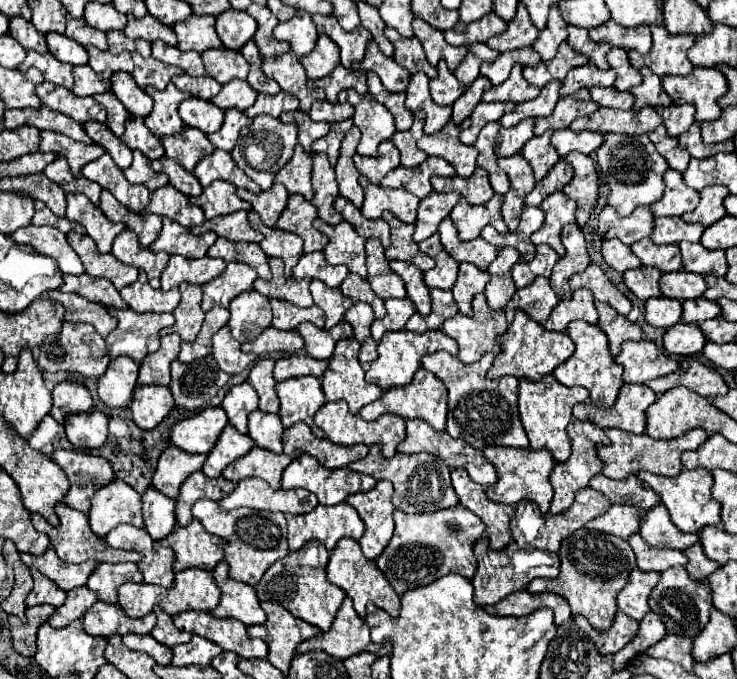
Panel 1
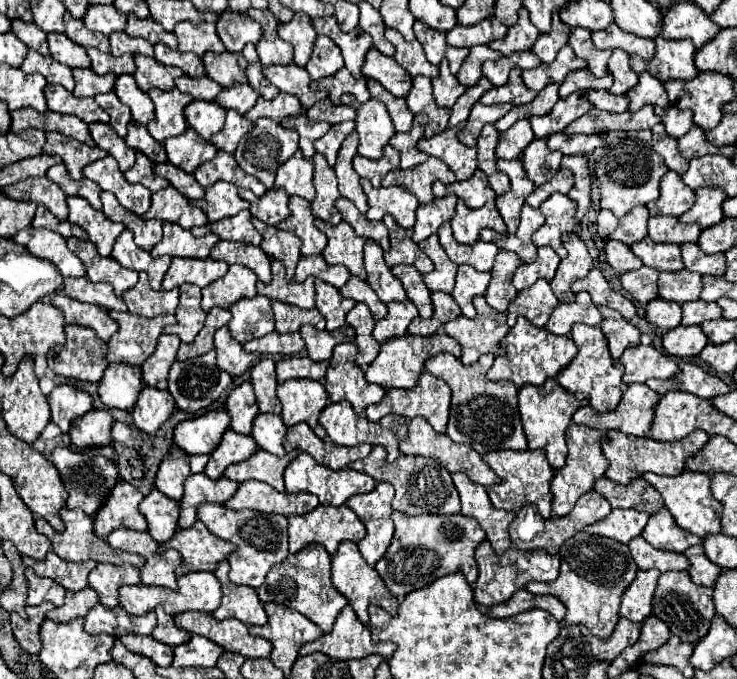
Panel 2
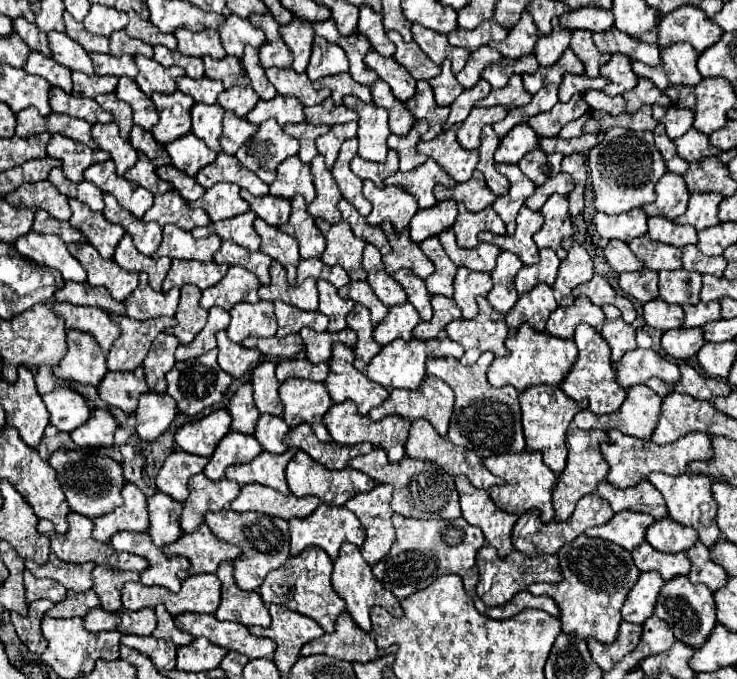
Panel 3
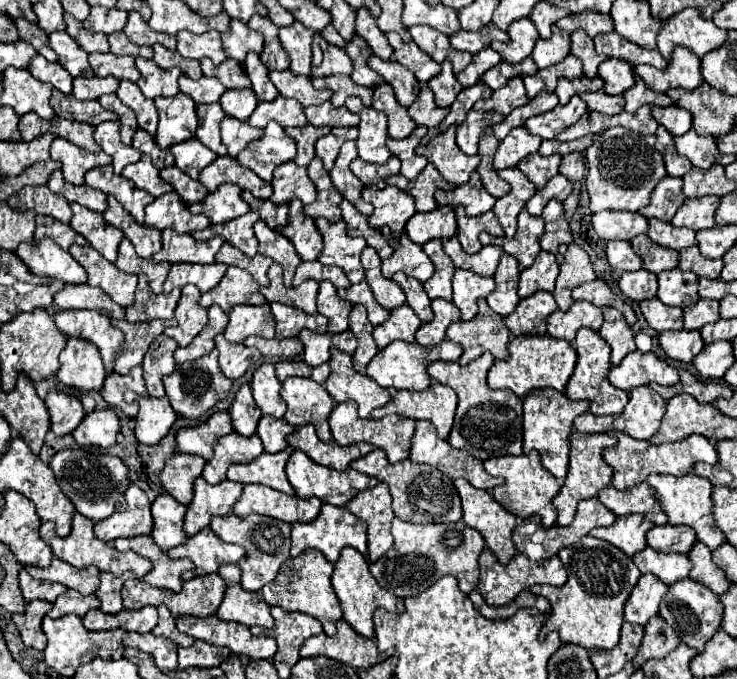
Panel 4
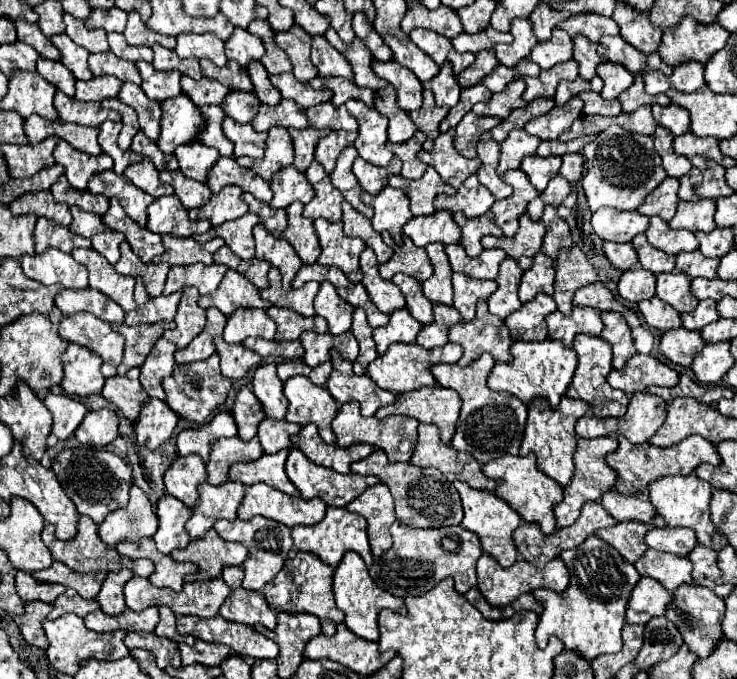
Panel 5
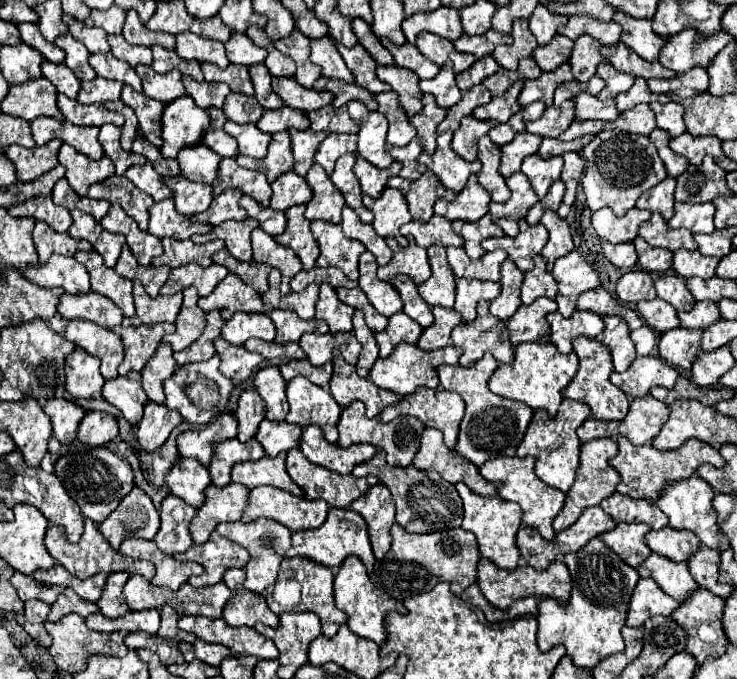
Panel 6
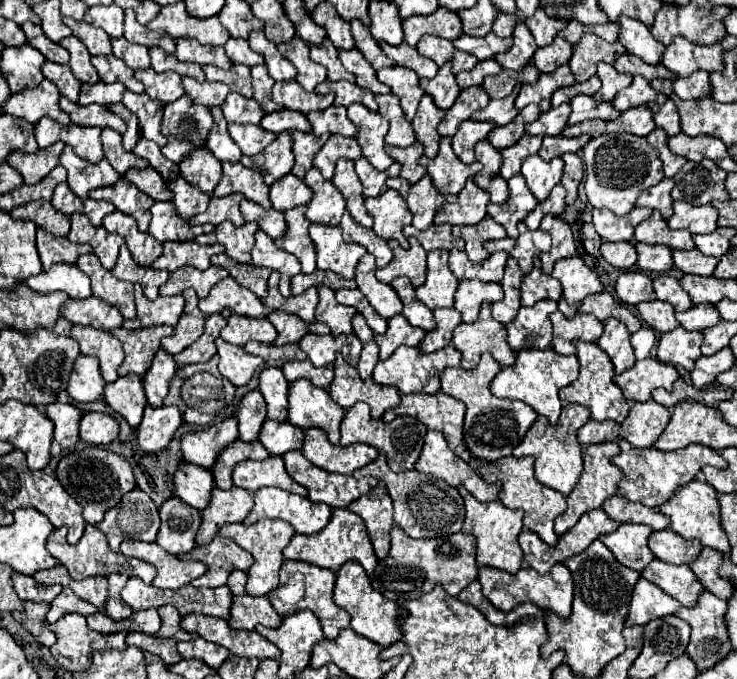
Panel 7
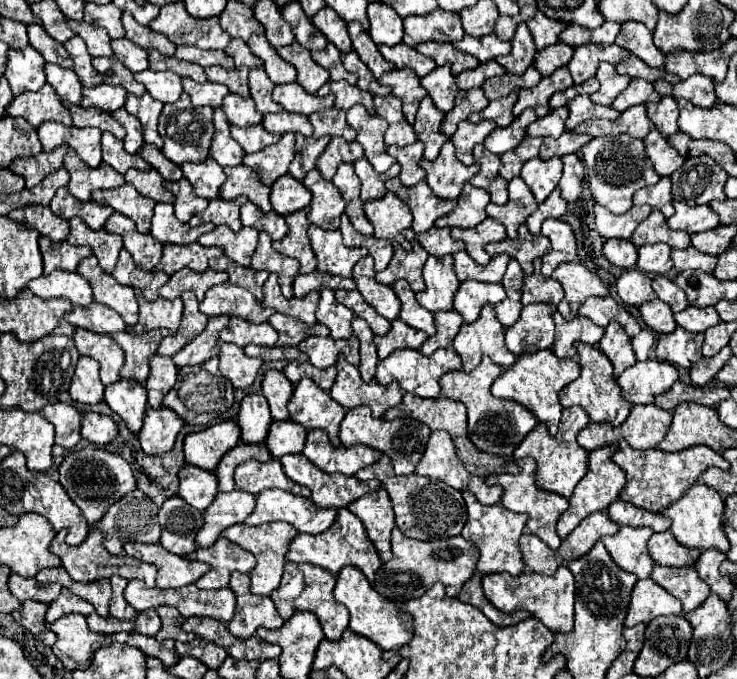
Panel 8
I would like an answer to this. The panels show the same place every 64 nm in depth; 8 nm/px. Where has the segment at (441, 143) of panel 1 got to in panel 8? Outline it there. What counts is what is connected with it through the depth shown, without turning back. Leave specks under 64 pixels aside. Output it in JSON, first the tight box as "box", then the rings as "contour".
{"box":[420,140,480,200],"contour":[[[450,140],[442,146],[442,152],[436,160],[432,162],[420,160],[420,166],[426,170],[426,180],[434,190],[434,194],[446,200],[458,198],[462,186],[468,180],[472,180],[480,168],[478,164],[472,164],[472,166],[460,164],[458,158],[454,156],[454,144]]]}

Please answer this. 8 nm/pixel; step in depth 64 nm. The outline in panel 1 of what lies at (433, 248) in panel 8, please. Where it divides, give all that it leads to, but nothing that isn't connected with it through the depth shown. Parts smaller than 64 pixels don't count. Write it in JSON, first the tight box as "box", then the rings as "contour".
{"box":[414,192,460,242],"contour":[[[430,192],[426,198],[420,200],[418,206],[418,218],[416,218],[416,232],[414,232],[414,240],[422,242],[426,238],[430,238],[436,230],[438,224],[450,214],[450,210],[456,206],[456,202],[460,200],[458,192]]]}

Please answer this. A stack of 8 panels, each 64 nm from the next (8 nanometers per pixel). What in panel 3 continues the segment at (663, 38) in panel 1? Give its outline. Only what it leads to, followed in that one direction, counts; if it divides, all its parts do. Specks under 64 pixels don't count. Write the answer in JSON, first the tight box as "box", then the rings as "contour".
{"box":[636,42,702,90],"contour":[[[688,42],[670,44],[668,48],[660,48],[660,58],[662,58],[660,68],[652,68],[652,66],[644,66],[636,62],[636,74],[654,80],[654,84],[658,84],[660,90],[674,86],[674,84],[694,86],[702,80],[696,68],[698,54]]]}

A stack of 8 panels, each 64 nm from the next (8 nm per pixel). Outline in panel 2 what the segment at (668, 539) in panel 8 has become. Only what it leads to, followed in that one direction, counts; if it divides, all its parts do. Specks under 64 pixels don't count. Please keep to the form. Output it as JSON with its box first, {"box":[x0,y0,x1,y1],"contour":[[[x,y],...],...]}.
{"box":[642,508,702,552],"contour":[[[666,508],[652,514],[648,524],[644,526],[642,538],[660,550],[672,550],[672,552],[684,552],[690,546],[700,544],[702,540],[696,534],[690,534],[688,530],[682,530],[670,516]]]}

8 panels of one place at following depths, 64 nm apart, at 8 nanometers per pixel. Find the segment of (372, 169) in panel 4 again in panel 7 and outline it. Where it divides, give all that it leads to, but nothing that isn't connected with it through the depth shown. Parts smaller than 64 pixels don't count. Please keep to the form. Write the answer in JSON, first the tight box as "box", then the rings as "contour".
{"box":[356,158,400,198],"contour":[[[358,158],[356,160],[356,174],[364,186],[364,198],[370,198],[370,196],[380,196],[386,192],[386,178],[390,176],[398,176],[400,172],[400,164],[394,162],[388,170],[380,172],[376,170],[366,158]]]}

